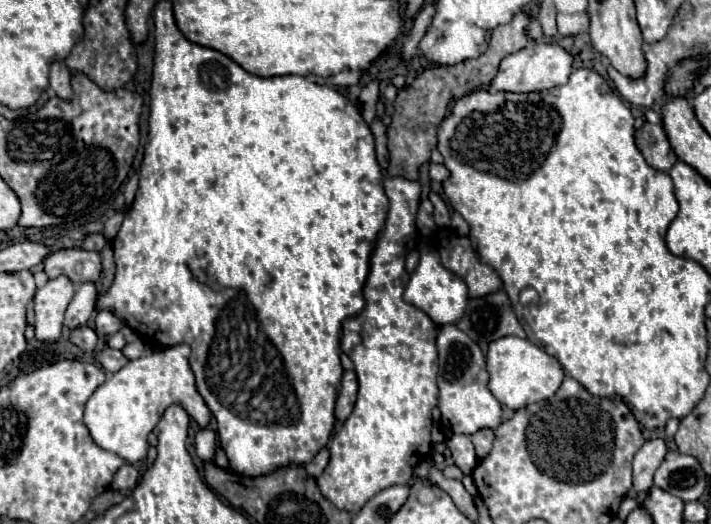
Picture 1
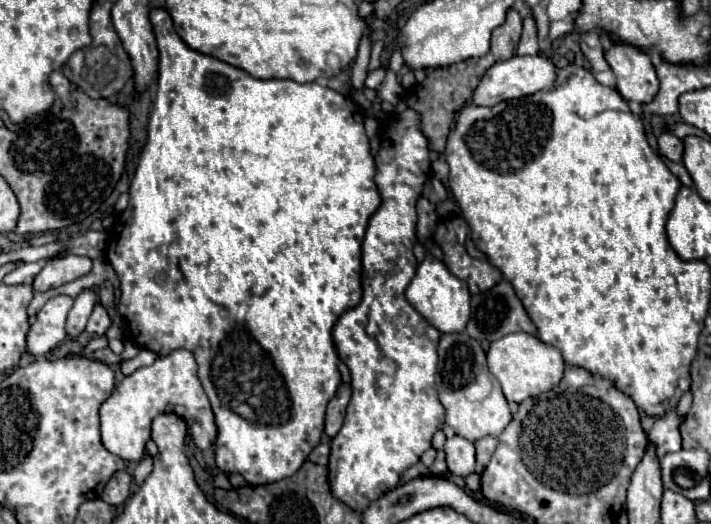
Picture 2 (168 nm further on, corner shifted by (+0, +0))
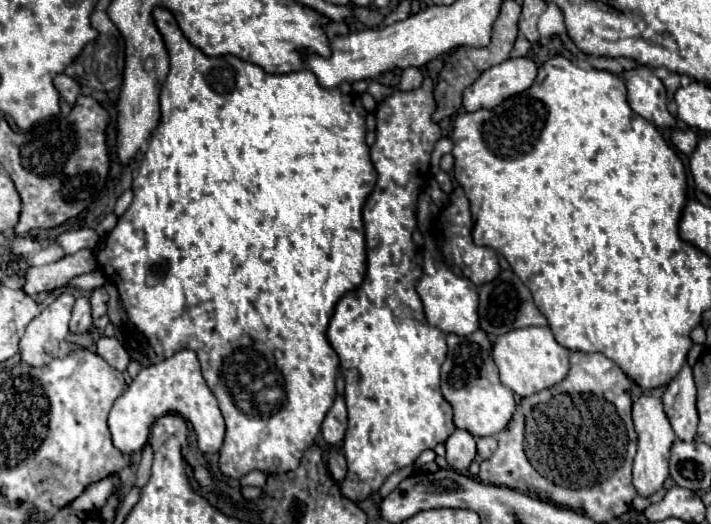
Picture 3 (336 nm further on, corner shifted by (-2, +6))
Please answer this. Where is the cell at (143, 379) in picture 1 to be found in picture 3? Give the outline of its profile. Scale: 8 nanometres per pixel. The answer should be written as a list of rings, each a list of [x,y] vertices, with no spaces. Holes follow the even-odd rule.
[[[181,350],[175,356],[161,360],[155,366],[143,368],[131,386],[115,400],[113,410],[109,414],[109,430],[113,434],[113,444],[123,452],[131,454],[141,450],[147,444],[147,436],[155,418],[165,414],[181,414],[185,420],[191,422],[197,445],[205,454],[215,454],[223,446],[225,436],[225,422],[217,404],[217,398],[209,390],[207,382],[201,376],[199,360],[193,350]]]

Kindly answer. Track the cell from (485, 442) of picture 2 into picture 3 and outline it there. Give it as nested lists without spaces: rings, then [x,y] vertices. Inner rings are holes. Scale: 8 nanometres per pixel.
[[[487,436],[487,438],[477,438],[477,462],[483,462],[487,460],[497,448],[497,440],[493,436]]]

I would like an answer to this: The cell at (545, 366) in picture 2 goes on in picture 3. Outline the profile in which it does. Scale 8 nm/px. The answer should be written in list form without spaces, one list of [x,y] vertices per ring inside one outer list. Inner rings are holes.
[[[517,328],[517,332],[507,332],[505,336],[499,336],[493,344],[493,360],[499,368],[501,382],[519,396],[531,396],[545,388],[551,388],[553,384],[565,380],[565,376],[569,374],[569,350],[557,344],[549,328]]]

